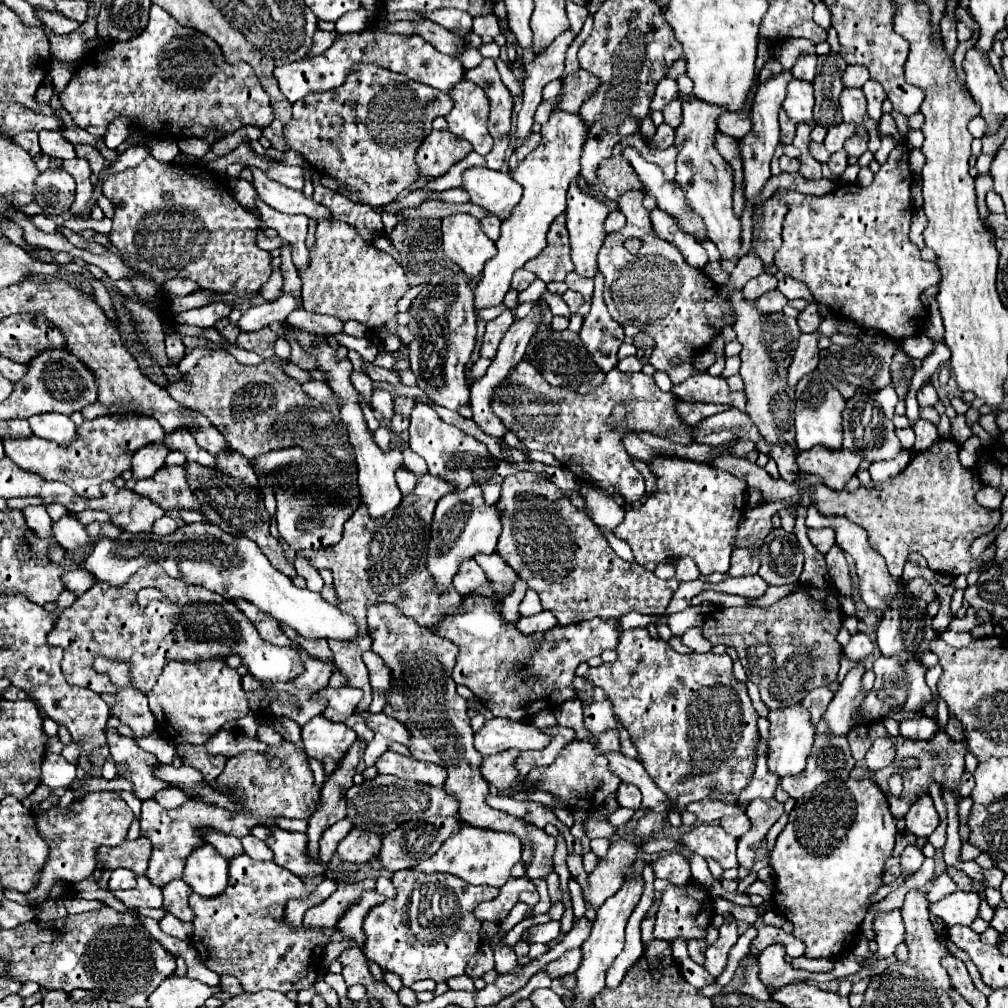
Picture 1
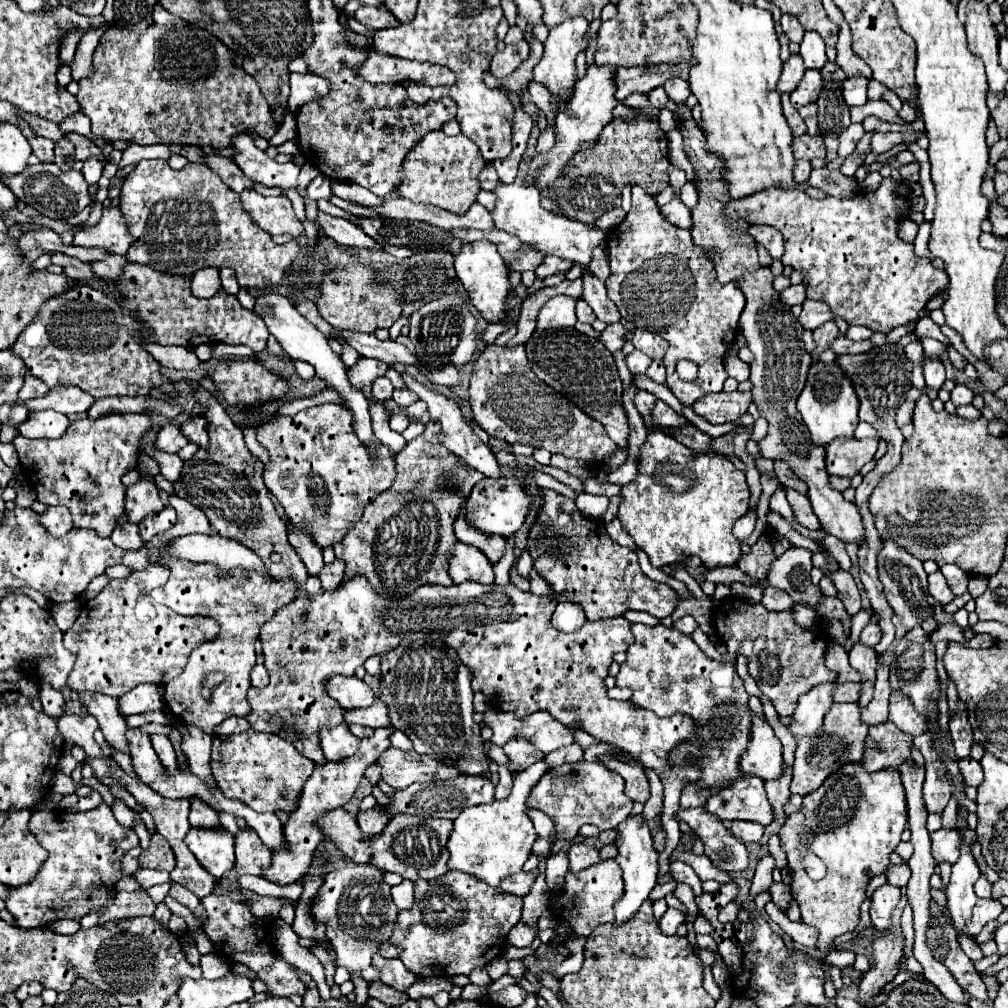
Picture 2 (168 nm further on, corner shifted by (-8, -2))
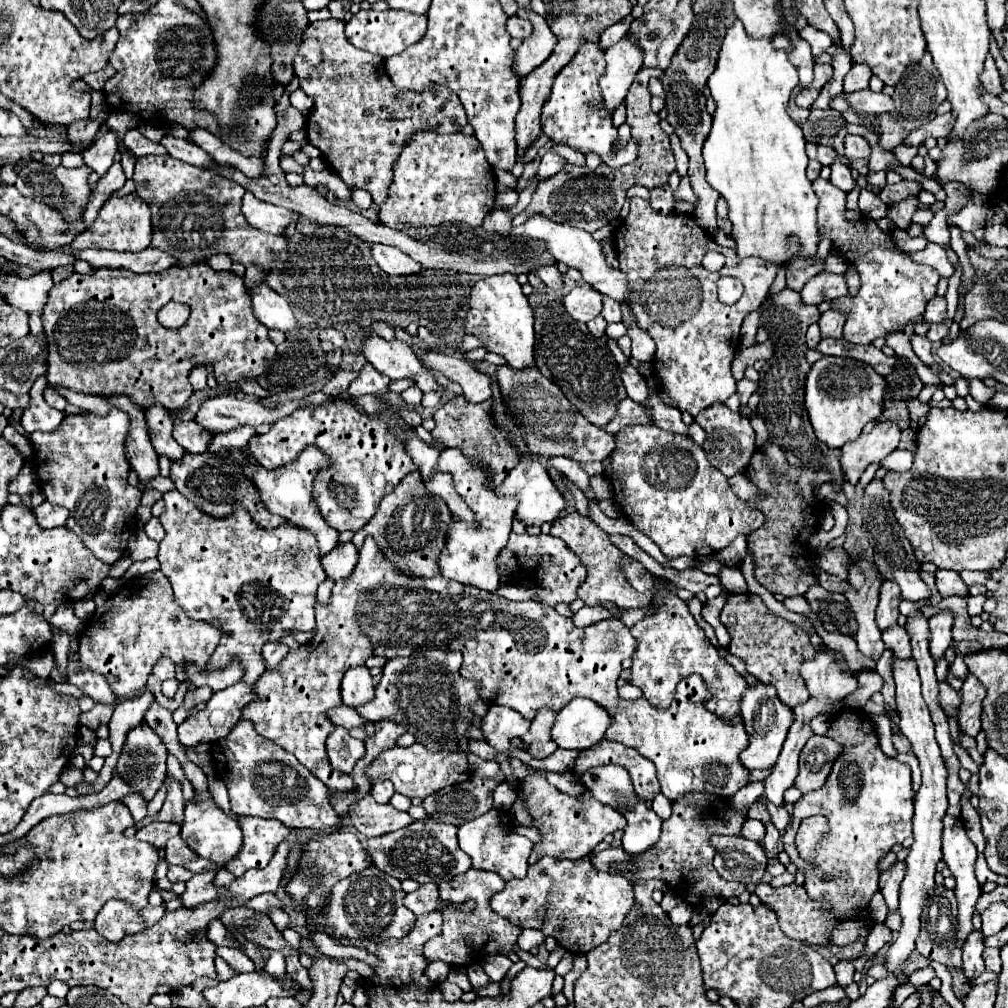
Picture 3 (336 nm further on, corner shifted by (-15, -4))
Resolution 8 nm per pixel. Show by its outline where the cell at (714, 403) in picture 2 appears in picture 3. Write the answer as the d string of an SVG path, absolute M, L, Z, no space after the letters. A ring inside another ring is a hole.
M713 404L705 408L699 416L695 416L695 422L705 430L707 438L703 442L703 450L707 454L707 460L723 472L725 476L735 476L739 472L745 472L753 452L755 452L755 432L749 424L749 420L737 412L731 412L725 404Z

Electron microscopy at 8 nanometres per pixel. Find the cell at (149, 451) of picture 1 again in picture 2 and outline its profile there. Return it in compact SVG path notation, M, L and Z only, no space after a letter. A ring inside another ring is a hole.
M170 422L158 432L154 448L164 450L164 452L178 452L186 444L188 444L188 440L180 434L180 426L176 422Z

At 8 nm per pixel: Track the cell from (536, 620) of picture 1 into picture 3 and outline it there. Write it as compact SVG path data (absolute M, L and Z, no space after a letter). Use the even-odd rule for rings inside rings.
M583 606L579 612L575 612L573 616L573 622L577 626L589 626L589 624L595 624L599 620L607 620L607 618L613 618L615 612L611 608L603 608L603 606Z

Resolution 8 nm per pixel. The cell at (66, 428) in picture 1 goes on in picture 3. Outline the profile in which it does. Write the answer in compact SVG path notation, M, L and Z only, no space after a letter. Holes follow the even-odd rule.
M45 376L37 378L37 382L33 384L33 388L29 392L29 396L31 396L29 408L21 416L21 426L29 434L37 432L37 430L51 432L65 420L65 414L61 414L59 410L45 404L45 400L43 400L43 388L45 386L47 386L47 378Z

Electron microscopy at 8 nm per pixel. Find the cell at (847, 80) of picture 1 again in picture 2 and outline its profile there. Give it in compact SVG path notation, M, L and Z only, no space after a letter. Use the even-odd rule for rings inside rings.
M844 22L840 26L840 36L838 36L838 44L836 44L836 52L838 52L838 58L836 58L836 64L846 72L848 78L856 76L856 74L862 74L866 78L872 78L872 70L860 62L860 58L852 52L852 36L850 36L850 28L848 24Z

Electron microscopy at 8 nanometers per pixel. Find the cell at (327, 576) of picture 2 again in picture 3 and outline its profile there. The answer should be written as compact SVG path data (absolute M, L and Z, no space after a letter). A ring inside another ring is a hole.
M339 542L333 552L329 552L329 556L321 558L321 564L331 580L345 578L357 564L357 548L353 546L353 542Z

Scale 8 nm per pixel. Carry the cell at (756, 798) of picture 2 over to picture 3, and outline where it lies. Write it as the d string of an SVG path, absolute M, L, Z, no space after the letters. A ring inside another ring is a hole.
M769 804L769 814L771 814L771 820L773 820L775 828L777 828L779 832L783 832L783 830L787 828L789 820L791 820L791 816L787 814L787 810L785 810L785 808L777 808L777 806Z

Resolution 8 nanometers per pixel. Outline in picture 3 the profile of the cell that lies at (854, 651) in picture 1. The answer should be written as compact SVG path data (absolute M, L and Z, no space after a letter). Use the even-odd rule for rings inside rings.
M885 580L881 586L881 600L877 606L877 626L879 630L891 628L897 624L899 616L899 588L891 584L891 580Z

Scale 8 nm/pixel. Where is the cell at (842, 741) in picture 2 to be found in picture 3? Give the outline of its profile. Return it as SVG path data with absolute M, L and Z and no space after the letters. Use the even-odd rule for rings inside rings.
M811 736L807 740L799 756L799 774L795 778L795 786L801 790L801 794L819 790L825 784L831 764L841 754L841 750L841 744L829 736Z

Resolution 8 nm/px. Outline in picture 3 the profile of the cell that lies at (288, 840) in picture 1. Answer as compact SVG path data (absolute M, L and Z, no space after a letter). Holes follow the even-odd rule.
M147 722L137 724L127 732L127 740L115 768L131 788L139 788L139 794L147 802L163 784L163 778L159 778L159 766L165 766L165 750L159 748L159 740L161 738L147 726Z

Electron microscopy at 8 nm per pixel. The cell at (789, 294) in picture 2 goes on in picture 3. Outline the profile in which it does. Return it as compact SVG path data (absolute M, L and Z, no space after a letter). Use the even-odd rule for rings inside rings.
M827 270L813 276L801 290L801 298L805 304L821 304L825 300L835 300L841 296L847 296L845 278Z

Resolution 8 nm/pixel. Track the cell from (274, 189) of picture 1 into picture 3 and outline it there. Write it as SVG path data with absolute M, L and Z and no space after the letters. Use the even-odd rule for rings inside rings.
M371 244L371 254L379 268L389 276L409 276L409 274L421 274L423 266L415 260L411 260L405 252L393 246L385 244Z

